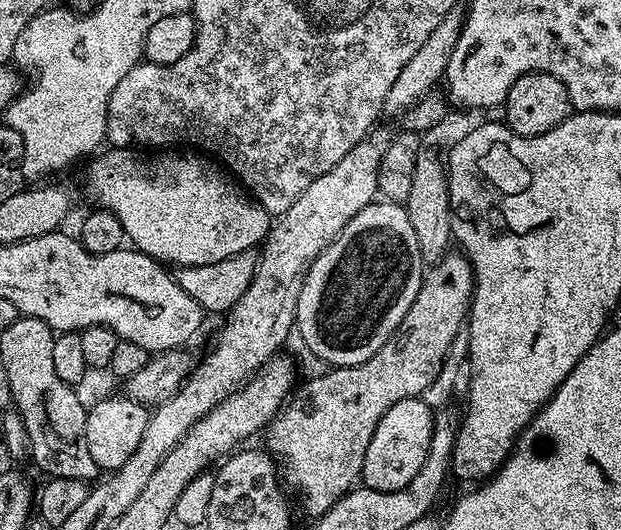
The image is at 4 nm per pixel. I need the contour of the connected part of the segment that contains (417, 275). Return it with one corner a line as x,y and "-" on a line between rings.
375,202
364,206
338,237
321,252
306,272
306,281
300,290
296,324
302,333
302,340
320,358
335,368
351,368
368,362
384,342
400,326
408,306
416,298
422,285
424,265
412,230
408,214
401,203
381,204

